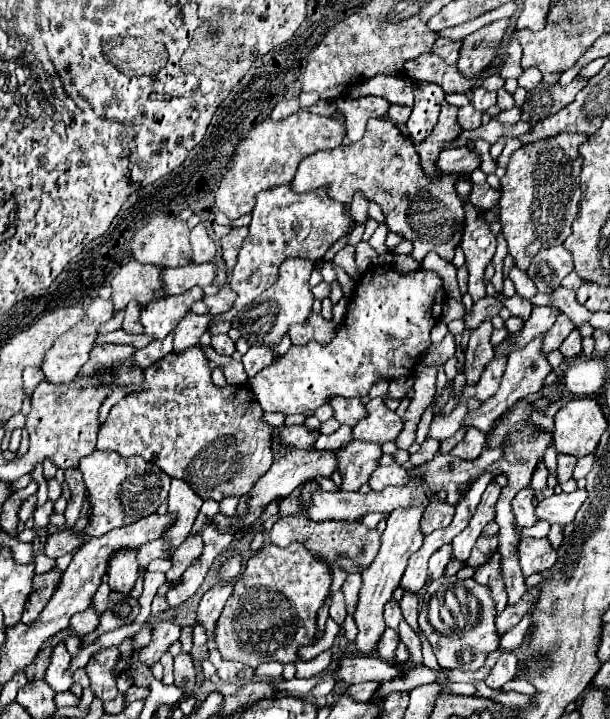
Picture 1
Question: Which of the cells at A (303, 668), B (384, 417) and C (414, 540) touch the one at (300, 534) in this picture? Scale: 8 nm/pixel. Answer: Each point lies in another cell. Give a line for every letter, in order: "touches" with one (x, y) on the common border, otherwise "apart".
A: apart
B: apart
C: touches (376, 553)

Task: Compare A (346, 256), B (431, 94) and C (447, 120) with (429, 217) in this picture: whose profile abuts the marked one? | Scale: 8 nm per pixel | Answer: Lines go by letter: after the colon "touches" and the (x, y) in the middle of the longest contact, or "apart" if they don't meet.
A: apart
B: touches (410, 138)
C: touches (425, 172)

